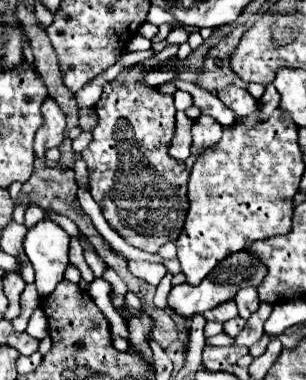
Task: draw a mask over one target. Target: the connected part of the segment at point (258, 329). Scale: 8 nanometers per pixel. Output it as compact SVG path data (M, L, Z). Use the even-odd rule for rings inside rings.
M260 303L258 311L246 321L246 329L234 337L234 341L238 345L246 345L246 347L252 347L254 343L260 341L260 337L264 335L264 321L268 319L272 311L272 305L270 303Z

